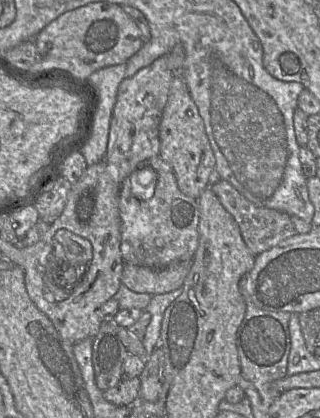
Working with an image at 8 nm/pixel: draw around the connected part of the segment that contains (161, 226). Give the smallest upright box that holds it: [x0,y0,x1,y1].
[120,155,198,269]

